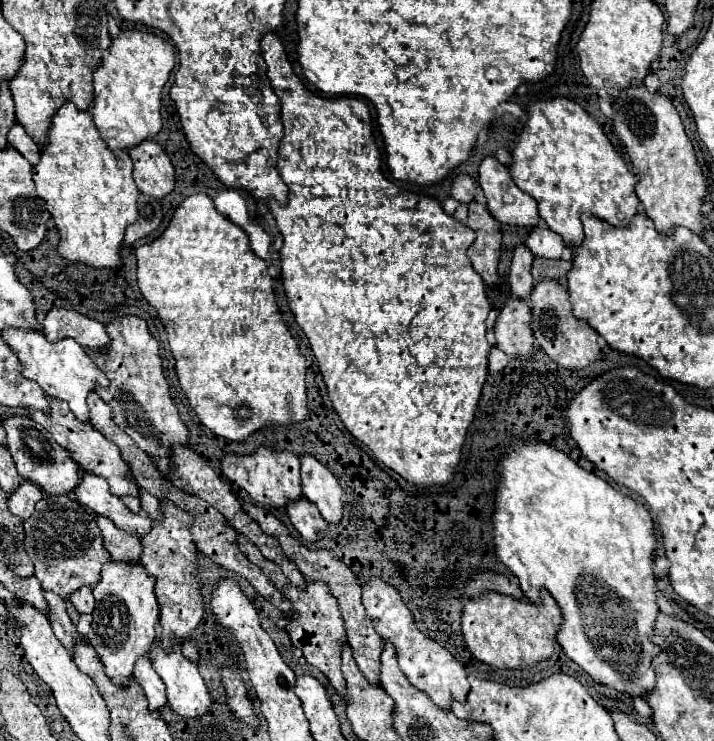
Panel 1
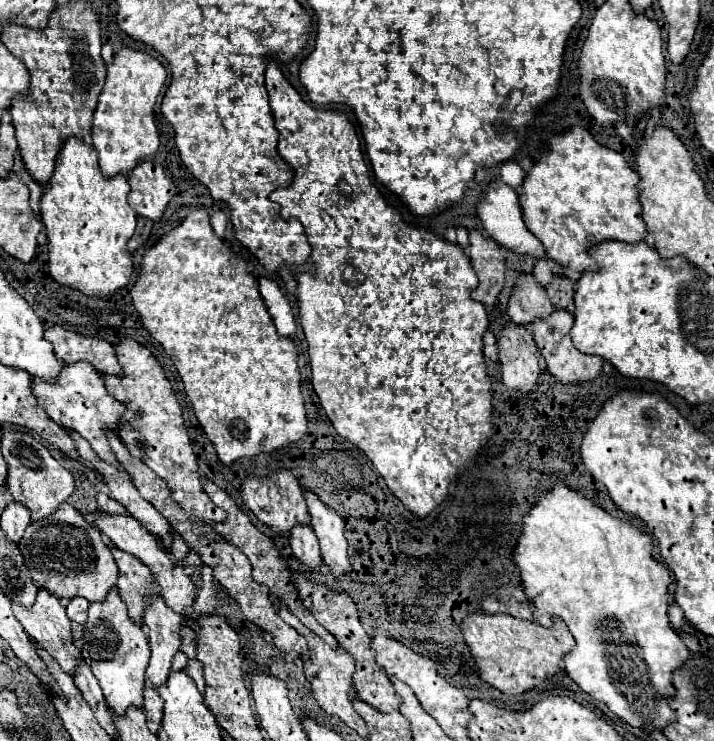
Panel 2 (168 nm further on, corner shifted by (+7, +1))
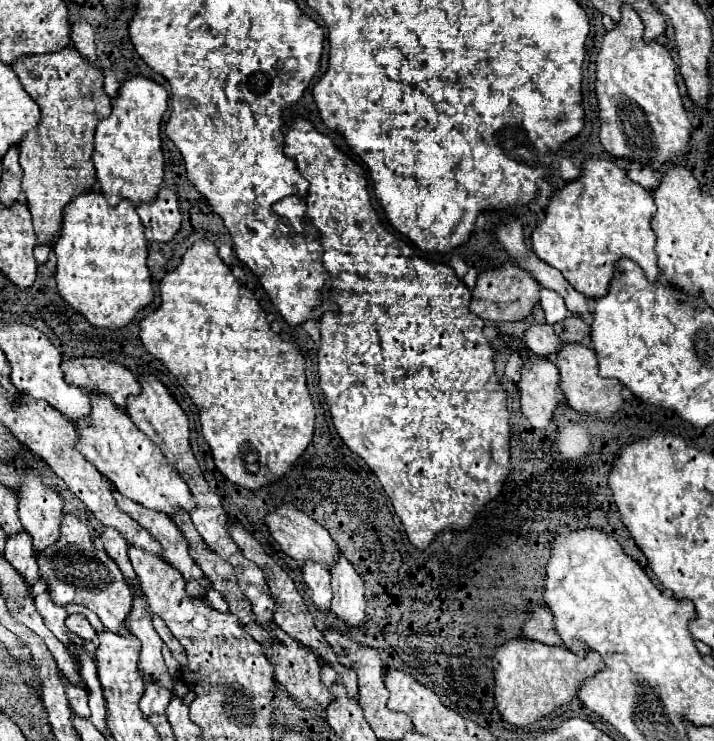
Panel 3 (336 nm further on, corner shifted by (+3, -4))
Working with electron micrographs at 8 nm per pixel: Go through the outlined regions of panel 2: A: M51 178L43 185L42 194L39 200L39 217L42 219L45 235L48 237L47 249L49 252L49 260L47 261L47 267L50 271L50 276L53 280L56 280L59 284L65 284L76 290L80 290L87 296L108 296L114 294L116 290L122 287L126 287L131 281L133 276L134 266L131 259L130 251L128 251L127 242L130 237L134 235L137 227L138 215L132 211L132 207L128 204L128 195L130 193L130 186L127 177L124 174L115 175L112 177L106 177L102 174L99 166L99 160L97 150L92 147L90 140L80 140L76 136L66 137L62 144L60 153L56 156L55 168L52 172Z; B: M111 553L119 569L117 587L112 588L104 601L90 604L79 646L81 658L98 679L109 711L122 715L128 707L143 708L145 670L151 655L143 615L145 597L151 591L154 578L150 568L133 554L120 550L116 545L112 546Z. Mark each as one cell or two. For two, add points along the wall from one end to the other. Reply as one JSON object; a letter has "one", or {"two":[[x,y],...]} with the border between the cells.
{"A":"one","B":{"two":[[117,586],[120,598],[124,602],[128,614],[137,622],[142,623]]}}

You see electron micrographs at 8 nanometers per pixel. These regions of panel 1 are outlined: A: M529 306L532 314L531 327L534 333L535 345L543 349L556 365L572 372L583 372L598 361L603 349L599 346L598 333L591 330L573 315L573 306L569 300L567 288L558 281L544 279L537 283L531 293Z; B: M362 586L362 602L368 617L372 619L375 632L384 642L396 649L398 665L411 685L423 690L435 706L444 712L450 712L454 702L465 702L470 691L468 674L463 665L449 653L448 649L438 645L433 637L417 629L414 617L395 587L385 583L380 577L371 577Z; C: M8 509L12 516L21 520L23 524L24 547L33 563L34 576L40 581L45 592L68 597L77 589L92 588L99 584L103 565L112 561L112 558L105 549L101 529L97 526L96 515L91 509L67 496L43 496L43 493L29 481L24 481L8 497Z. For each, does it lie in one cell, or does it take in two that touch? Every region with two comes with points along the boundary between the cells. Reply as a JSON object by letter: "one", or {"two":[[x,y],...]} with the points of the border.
{"A":"one","B":"one","C":{"two":[[43,497],[34,505],[31,515],[22,522]]}}

